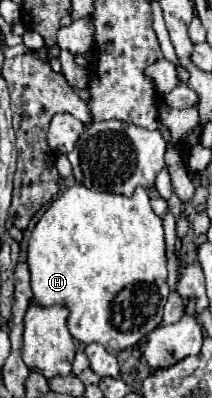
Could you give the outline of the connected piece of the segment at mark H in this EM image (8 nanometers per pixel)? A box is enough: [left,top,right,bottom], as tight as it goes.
[27,185,169,355]

